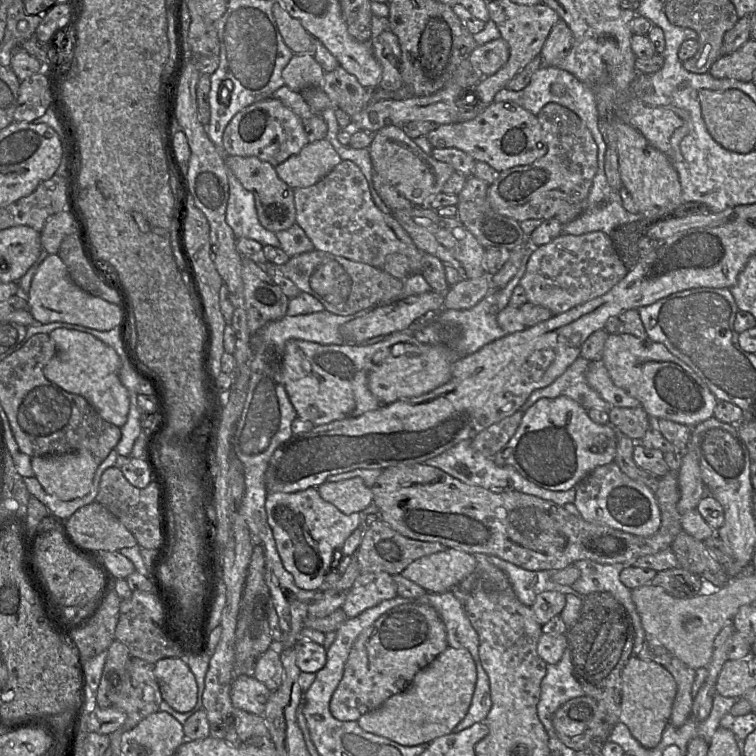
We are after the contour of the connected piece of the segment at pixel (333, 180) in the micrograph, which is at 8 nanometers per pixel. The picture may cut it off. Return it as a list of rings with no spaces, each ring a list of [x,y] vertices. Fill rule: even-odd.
[[[342,160],[312,186],[294,189],[296,223],[304,230],[315,249],[382,268],[385,258],[394,253],[409,259],[411,273],[420,273],[424,252],[414,244],[393,214],[382,213],[374,204],[367,180],[360,168]]]

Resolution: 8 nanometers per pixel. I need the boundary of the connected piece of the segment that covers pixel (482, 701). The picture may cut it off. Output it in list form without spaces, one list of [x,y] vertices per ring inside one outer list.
[[[481,663],[476,665],[476,673],[477,679],[471,704],[463,720],[454,727],[453,733],[460,732],[475,723],[485,722],[492,707],[489,678]]]

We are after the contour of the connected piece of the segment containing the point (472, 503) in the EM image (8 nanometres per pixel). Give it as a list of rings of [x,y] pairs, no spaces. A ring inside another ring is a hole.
[[[423,463],[383,469],[371,490],[374,495],[373,503],[379,509],[380,519],[403,536],[421,541],[439,542],[446,547],[471,554],[494,555],[527,570],[558,570],[583,559],[601,564],[635,561],[641,556],[670,549],[674,539],[682,530],[682,515],[677,510],[680,499],[678,471],[671,470],[659,478],[655,498],[661,511],[661,526],[649,537],[585,521],[581,516],[570,514],[564,506],[531,494],[519,491],[492,491],[481,486],[468,485],[439,468]]]

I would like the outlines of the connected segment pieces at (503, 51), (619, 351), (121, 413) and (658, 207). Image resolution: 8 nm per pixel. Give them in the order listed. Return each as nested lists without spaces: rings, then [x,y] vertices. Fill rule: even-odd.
[[[503,39],[477,45],[468,57],[471,65],[483,77],[493,75],[508,61],[509,48]]]
[[[609,334],[601,361],[614,385],[637,399],[653,420],[666,419],[694,427],[714,416],[717,398],[701,378],[662,343],[630,334]]]
[[[58,328],[49,334],[56,354],[43,369],[47,380],[82,396],[105,421],[121,428],[127,421],[129,393],[119,379],[121,360],[115,350],[91,334]]]
[[[615,115],[613,125],[617,138],[618,166],[622,186],[630,193],[638,208],[638,213],[642,215],[642,218],[662,219],[667,217],[673,210],[684,203],[681,184],[676,169],[668,157],[653,147],[637,129],[618,119]]]

